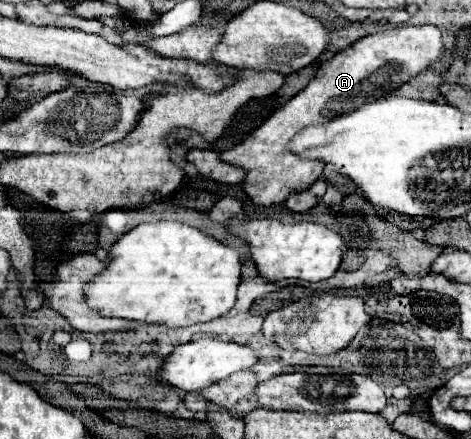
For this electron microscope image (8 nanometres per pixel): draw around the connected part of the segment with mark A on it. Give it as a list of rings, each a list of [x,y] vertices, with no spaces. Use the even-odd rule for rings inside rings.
[[[431,24],[403,26],[363,36],[343,52],[335,54],[329,62],[325,62],[305,90],[301,90],[285,106],[281,106],[245,142],[223,152],[221,160],[247,170],[243,186],[255,204],[281,204],[291,192],[315,184],[325,166],[321,160],[301,160],[297,154],[289,152],[289,142],[297,132],[311,124],[329,122],[339,114],[351,112],[387,94],[393,94],[401,84],[419,76],[431,64],[435,64],[441,58],[443,50],[441,30]]]

